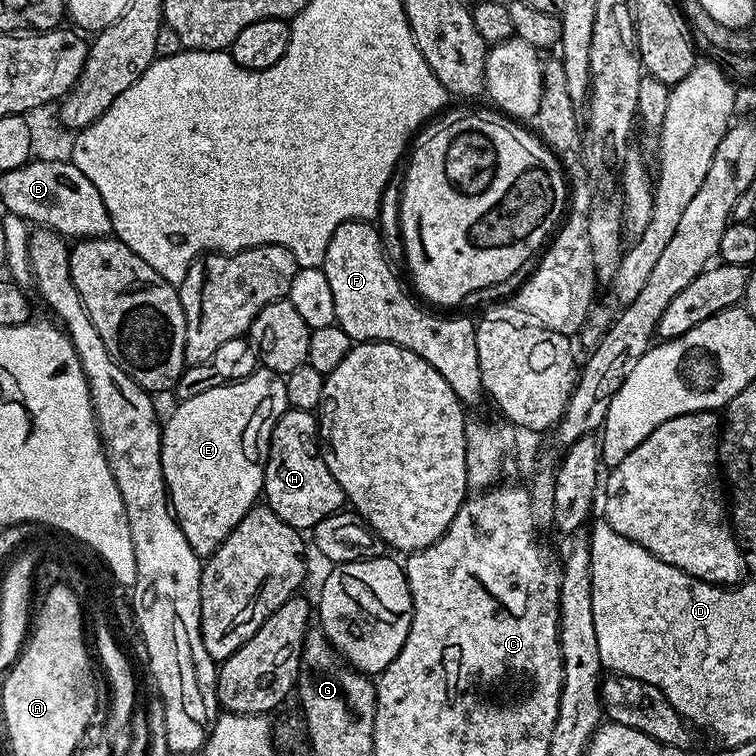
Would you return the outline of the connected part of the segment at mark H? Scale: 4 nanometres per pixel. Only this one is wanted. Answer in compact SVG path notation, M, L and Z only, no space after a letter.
M289 408L282 414L282 418L278 418L272 431L268 461L264 467L262 496L267 507L278 514L282 522L297 530L311 530L318 522L322 522L322 518L345 507L346 497L342 486L338 486L334 474L330 474L324 461L318 420L313 413Z

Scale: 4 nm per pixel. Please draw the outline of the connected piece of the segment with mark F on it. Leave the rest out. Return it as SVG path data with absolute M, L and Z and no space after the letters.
M348 220L330 238L330 246L326 250L323 270L330 281L330 291L334 293L334 314L336 323L353 342L371 342L381 340L387 344L397 344L430 362L446 382L450 382L450 390L459 398L461 404L471 406L480 399L485 399L484 383L480 377L478 366L478 342L476 341L476 324L464 316L431 316L423 312L406 293L400 292L400 284L384 257L384 248L380 245L380 236L372 229L371 223L362 220Z

